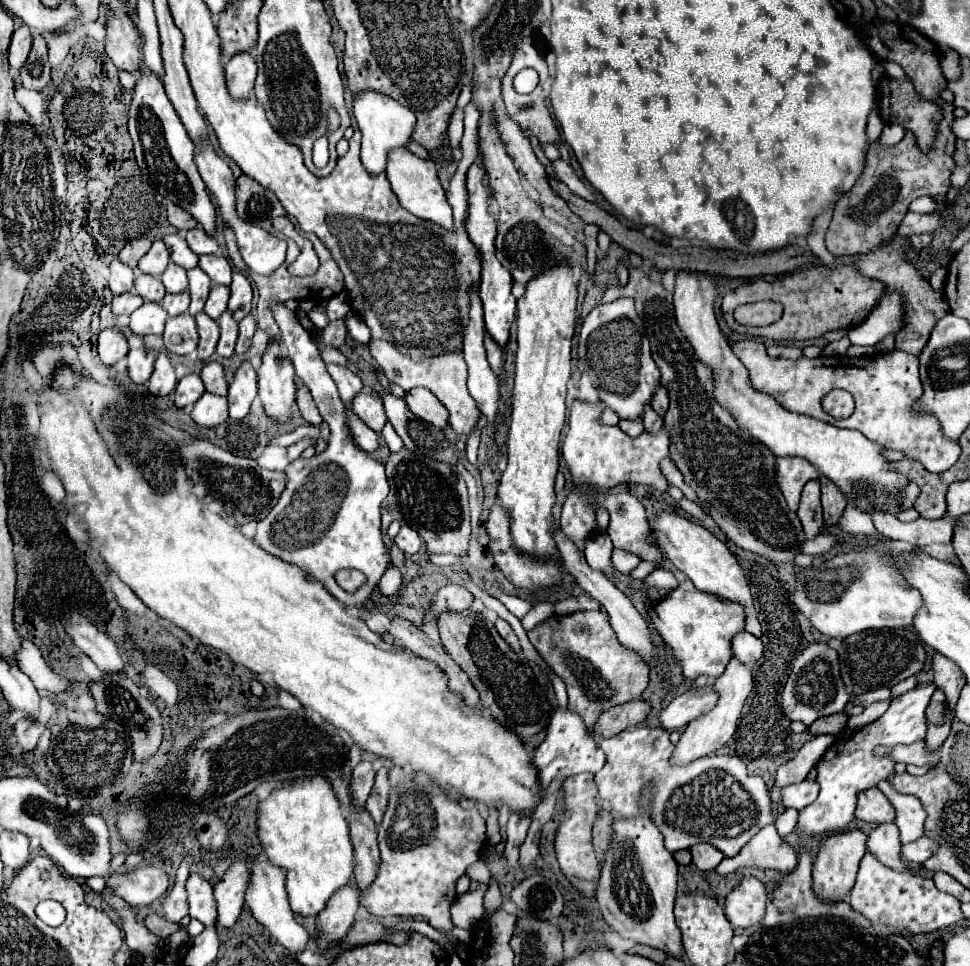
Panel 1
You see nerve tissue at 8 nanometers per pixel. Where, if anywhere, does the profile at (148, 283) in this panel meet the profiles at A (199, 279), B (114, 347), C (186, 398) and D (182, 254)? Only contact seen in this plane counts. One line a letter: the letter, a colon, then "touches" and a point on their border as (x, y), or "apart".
A: apart
B: apart
C: apart
D: apart

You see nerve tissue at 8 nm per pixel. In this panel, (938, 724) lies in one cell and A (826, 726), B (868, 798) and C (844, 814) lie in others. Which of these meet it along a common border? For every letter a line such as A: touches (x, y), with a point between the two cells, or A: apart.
A: apart
B: apart
C: touches (925, 714)

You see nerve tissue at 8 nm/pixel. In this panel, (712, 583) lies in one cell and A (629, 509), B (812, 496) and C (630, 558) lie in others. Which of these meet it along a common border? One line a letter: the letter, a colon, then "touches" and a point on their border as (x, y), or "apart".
A: touches (656, 543)
B: apart
C: apart

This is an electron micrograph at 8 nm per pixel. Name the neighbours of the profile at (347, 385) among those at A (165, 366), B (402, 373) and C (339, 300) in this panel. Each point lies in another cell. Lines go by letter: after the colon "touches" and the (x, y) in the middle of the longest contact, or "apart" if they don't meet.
A: apart
B: apart
C: apart

